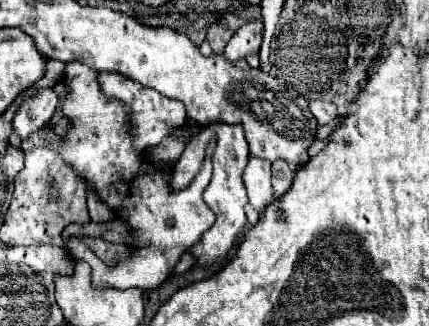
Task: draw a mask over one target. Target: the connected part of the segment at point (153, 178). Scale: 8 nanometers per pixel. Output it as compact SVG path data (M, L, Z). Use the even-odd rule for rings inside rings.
M67 63L65 85L69 93L61 103L63 115L69 117L67 133L59 147L59 155L65 165L69 165L97 197L117 215L131 231L133 241L129 247L129 257L115 261L113 265L103 263L91 247L71 237L67 241L67 253L73 261L85 261L91 267L95 287L119 287L119 289L141 289L153 291L161 287L173 273L179 257L189 251L201 235L215 223L215 213L205 205L203 191L211 179L211 155L215 149L215 139L207 143L205 161L195 179L185 187L173 191L171 175L159 171L151 165L141 151L135 149L131 141L131 111L113 97L107 97L99 83L97 71L81 67L79 63Z

